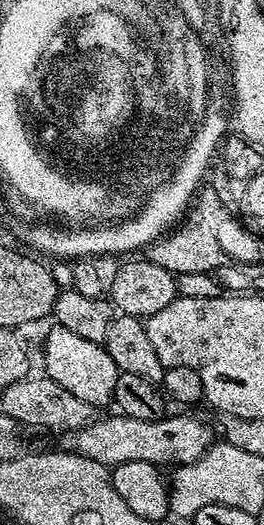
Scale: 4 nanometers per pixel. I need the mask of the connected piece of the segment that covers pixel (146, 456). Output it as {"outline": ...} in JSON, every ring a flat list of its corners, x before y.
{"outline":[[122,414,94,418,76,432,60,437,60,447,66,452,76,452,83,458,91,458,104,466,116,466,123,462,151,462,158,466,176,466,195,462,214,444,215,432,193,416,171,416,144,421]]}

